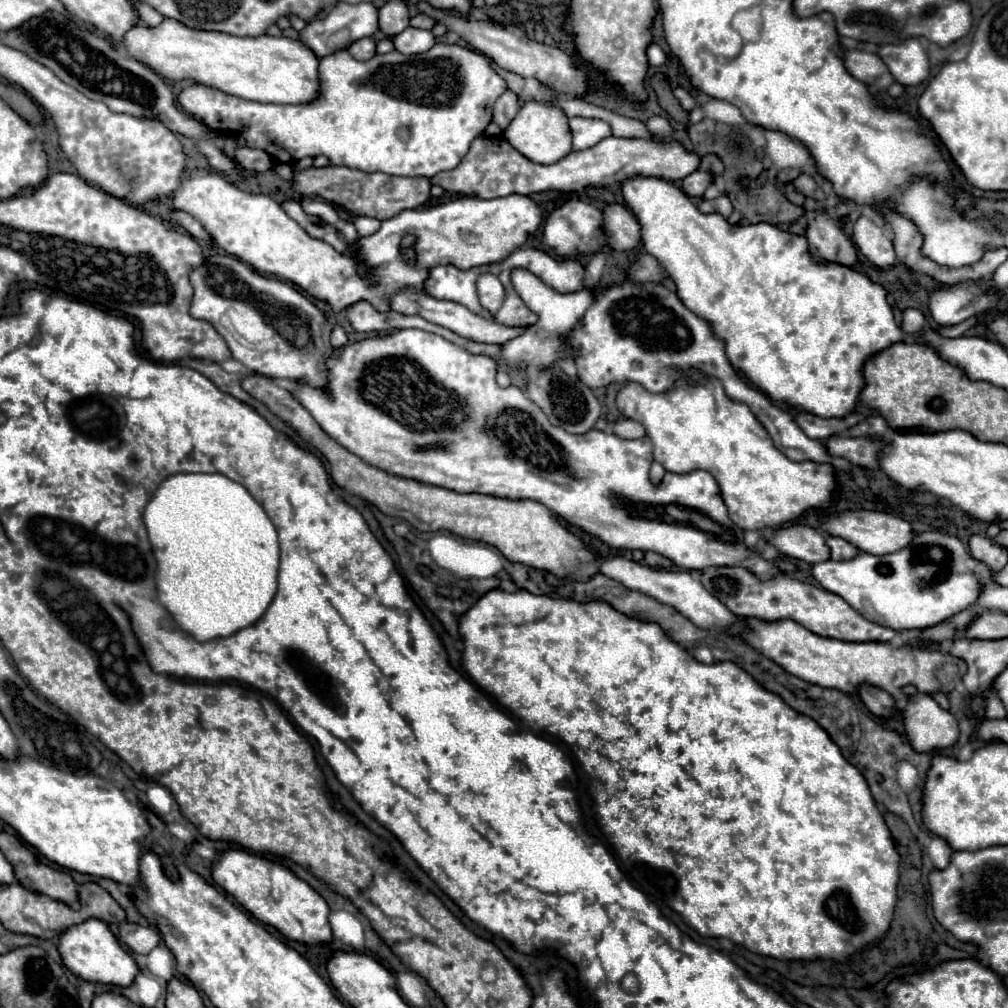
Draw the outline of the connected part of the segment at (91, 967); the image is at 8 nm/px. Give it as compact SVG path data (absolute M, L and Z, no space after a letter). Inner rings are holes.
M90 917L86 921L82 921L78 925L72 925L66 931L62 931L58 935L58 951L60 951L62 963L74 975L78 975L78 977L82 977L86 981L128 987L134 981L136 973L138 973L138 967L136 967L134 959L120 947L116 937L108 929L108 925L104 921L100 921L100 919L94 919L94 917Z

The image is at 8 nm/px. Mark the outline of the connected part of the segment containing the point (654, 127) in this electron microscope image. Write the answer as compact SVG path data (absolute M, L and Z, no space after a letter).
M650 117L650 119L646 121L646 125L648 125L648 129L650 129L654 135L658 135L660 139L672 137L672 133L674 133L672 125L670 125L668 119L664 119L664 117Z

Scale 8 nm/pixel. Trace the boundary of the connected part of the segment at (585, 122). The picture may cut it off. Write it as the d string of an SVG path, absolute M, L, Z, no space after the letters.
M572 117L570 119L572 131L572 149L588 149L600 143L604 137L610 137L610 125L600 119L586 119L586 117Z

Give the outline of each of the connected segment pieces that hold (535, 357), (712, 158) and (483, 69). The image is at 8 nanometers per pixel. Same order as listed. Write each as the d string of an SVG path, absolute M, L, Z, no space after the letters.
M516 269L512 273L512 283L514 283L516 291L520 293L520 297L524 299L524 303L538 315L538 321L532 327L526 327L526 331L520 333L516 339L510 339L508 343L504 343L502 351L496 355L496 359L506 363L508 367L526 369L528 365L532 365L540 371L544 367L554 367L562 359L568 359L568 357L576 359L576 349L568 343L568 337L576 327L582 325L582 317L588 311L588 307L592 305L592 293L578 291L578 293L562 295L562 293L546 287L538 277L534 277L532 273L528 273L524 269Z
M710 153L710 155L704 155L704 157L702 157L700 169L704 169L704 171L712 171L714 175L720 175L720 173L724 171L724 165L722 165L722 161L720 161L718 155Z
M436 43L432 49L428 49L426 53L420 55L400 55L398 51L386 53L386 55L374 55L368 61L358 61L352 59L348 55L348 51L338 51L334 55L328 55L324 59L320 59L320 67L318 67L318 81L320 81L320 91L318 97L312 103L300 103L300 105L272 105L272 103L254 103L254 101L246 101L240 97L232 97L222 93L220 89L214 87L206 87L206 85L192 85L180 91L180 95L176 97L180 107L184 107L184 111L188 111L188 115L196 115L196 119L200 119L202 123L208 123L208 127L212 127L214 131L224 133L232 133L232 135L240 135L244 137L248 147L254 149L262 149L266 151L272 159L280 161L280 163L296 163L302 157L316 157L316 155L324 155L330 159L330 165L344 165L344 167L352 167L358 171L368 171L368 173L388 173L388 175L406 175L406 177L434 177L440 171L448 171L454 169L460 159L468 153L470 143L480 137L486 129L486 125L492 121L492 105L494 101L506 91L506 81L490 67L490 61L482 55L476 53L472 49L460 47L460 45L448 45L448 43Z

